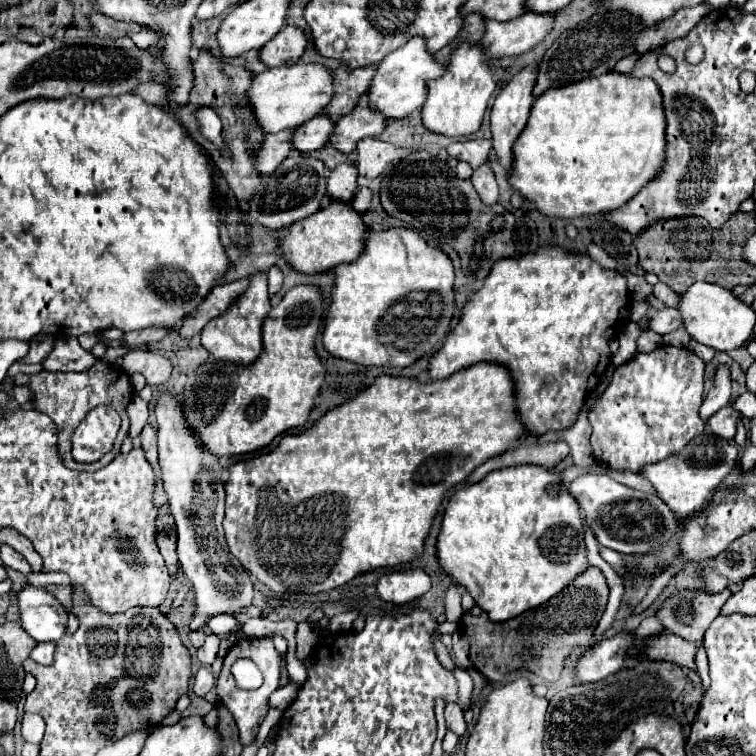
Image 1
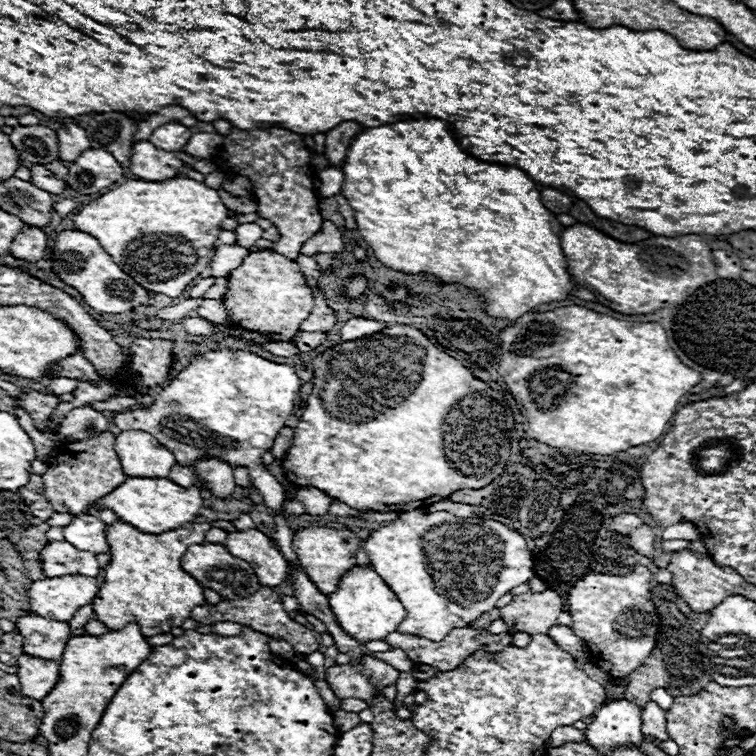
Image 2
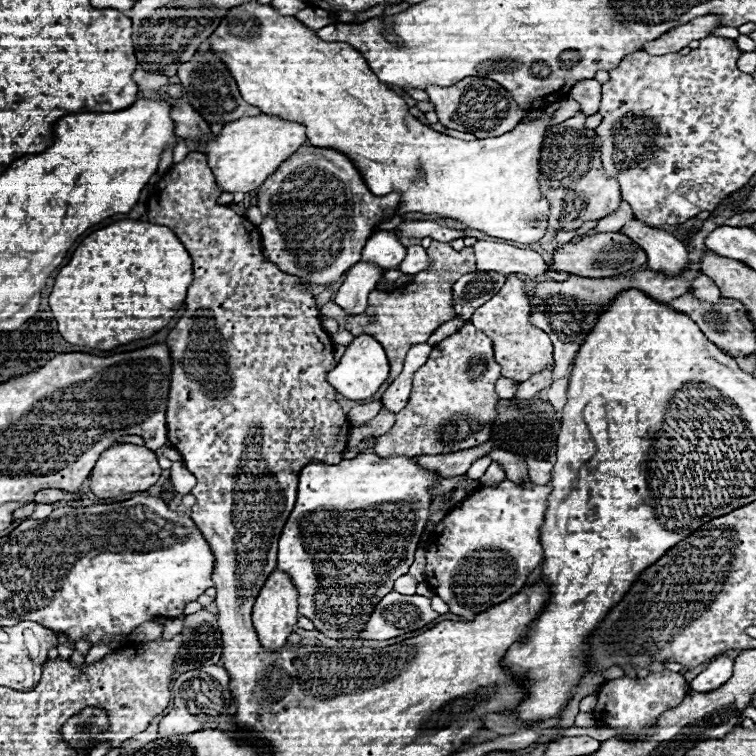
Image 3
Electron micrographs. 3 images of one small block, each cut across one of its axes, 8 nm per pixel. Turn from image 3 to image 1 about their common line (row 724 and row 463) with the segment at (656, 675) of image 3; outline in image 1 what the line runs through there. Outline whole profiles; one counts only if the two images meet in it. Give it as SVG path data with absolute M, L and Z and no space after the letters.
M658 346L656 350L648 352L648 354L642 354L638 352L630 362L622 364L616 368L614 376L612 376L612 382L610 386L606 388L606 392L602 394L598 406L588 414L588 420L592 424L592 438L590 438L590 444L592 444L592 452L596 456L596 460L608 468L614 468L614 470L630 470L630 472L640 472L644 466L648 464L656 464L660 460L664 460L666 456L674 454L674 452L680 452L694 436L702 434L704 432L704 424L702 424L702 418L698 416L700 412L700 404L702 404L702 388L704 388L704 362L688 348L676 348L676 346Z

